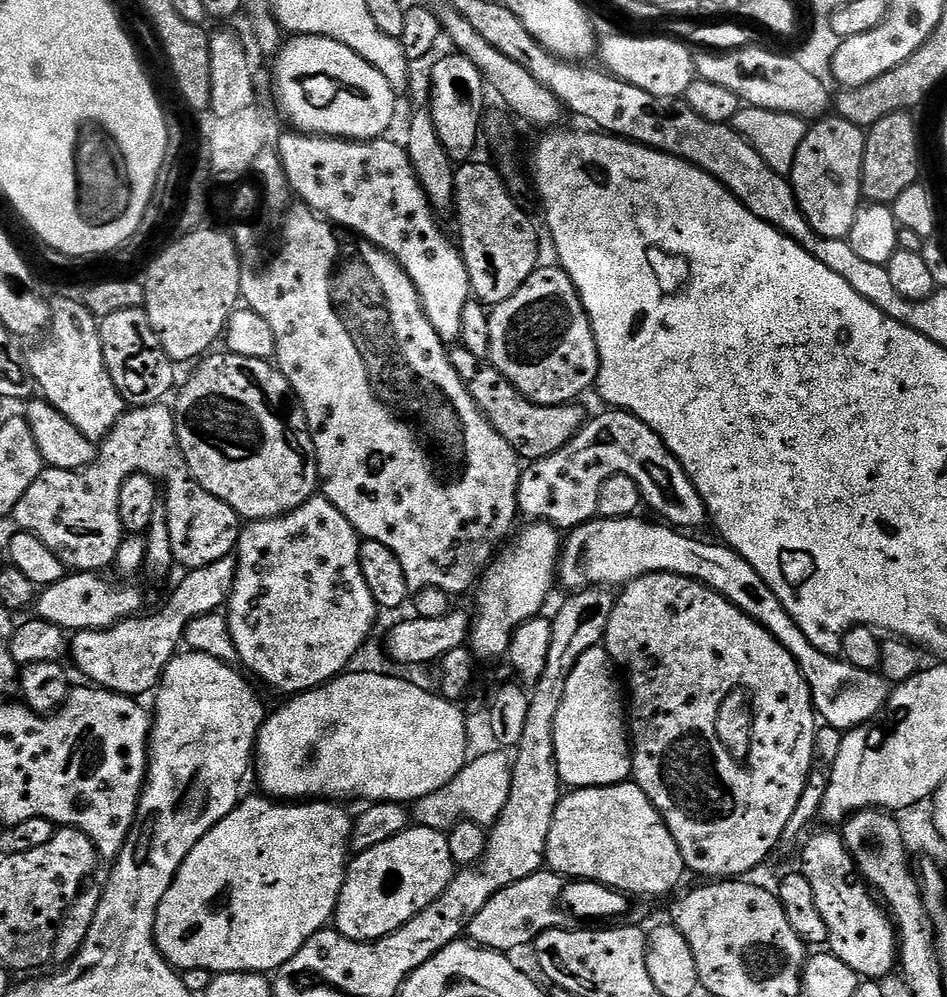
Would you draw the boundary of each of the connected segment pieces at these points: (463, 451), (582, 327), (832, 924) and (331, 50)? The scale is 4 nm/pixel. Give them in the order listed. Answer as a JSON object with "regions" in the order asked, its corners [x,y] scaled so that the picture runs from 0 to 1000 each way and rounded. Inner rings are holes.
{"regions":[[[[320,203],[309,204],[299,214],[298,220],[300,230],[296,233],[296,254],[288,259],[284,269],[254,268],[253,296],[257,304],[268,311],[268,315],[281,319],[289,335],[289,364],[302,383],[306,383],[312,404],[325,426],[325,434],[329,436],[329,453],[334,457],[334,476],[340,495],[353,509],[361,512],[361,516],[376,529],[377,535],[384,542],[403,544],[403,548],[412,548],[412,552],[416,552],[416,560],[424,564],[424,572],[429,572],[429,584],[436,595],[448,590],[461,590],[474,596],[497,595],[504,589],[512,570],[525,557],[526,551],[546,529],[545,496],[551,472],[549,458],[539,443],[534,443],[534,439],[530,439],[530,435],[517,427],[517,423],[496,399],[490,384],[484,379],[484,371],[479,371],[475,363],[474,350],[463,339],[463,335],[458,335],[458,327],[454,327],[454,319],[450,319],[441,291],[437,291],[437,283],[433,283],[429,271],[424,271],[424,267],[420,267],[420,263],[402,249],[396,249],[375,235],[364,236],[364,241],[359,241],[360,234]]],[[[590,267],[584,269],[567,268],[565,273],[555,279],[555,283],[534,303],[523,306],[518,310],[517,323],[517,351],[515,356],[523,369],[537,381],[542,387],[566,405],[603,405],[611,402],[612,396],[620,389],[624,390],[631,379],[634,370],[634,356],[631,347],[627,343],[625,328],[621,322],[619,311],[612,302],[610,291],[606,283],[596,270]]],[[[883,832],[870,834],[874,835],[859,834],[848,844],[849,856],[845,859],[844,870],[860,892],[860,905],[864,905],[864,914],[872,925],[873,950],[880,959],[889,961],[889,965],[910,981],[929,983],[947,970],[948,936],[930,904],[905,875],[890,838]]],[[[308,36],[307,39],[290,53],[291,65],[287,68],[287,92],[291,95],[291,104],[296,107],[296,112],[305,120],[307,127],[312,131],[320,132],[327,136],[354,136],[357,140],[399,140],[407,135],[405,132],[414,124],[414,119],[418,116],[418,96],[419,89],[414,87],[414,81],[404,76],[395,65],[386,62],[380,56],[373,56],[370,46],[361,46],[361,42],[353,42],[343,36]]]]}

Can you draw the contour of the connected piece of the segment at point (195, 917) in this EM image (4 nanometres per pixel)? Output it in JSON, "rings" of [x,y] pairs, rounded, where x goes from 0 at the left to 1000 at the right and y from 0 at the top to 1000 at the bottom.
{"rings":[[[269,796],[254,801],[247,813],[239,816],[234,824],[226,827],[222,834],[196,857],[188,877],[182,883],[180,893],[175,893],[175,901],[165,910],[165,948],[174,963],[187,973],[195,971],[212,971],[222,973],[225,977],[233,975],[273,975],[276,977],[290,976],[297,971],[332,937],[343,934],[355,917],[357,897],[363,888],[370,866],[370,848],[372,845],[373,815],[367,815],[362,805],[352,804],[341,800],[324,804],[288,804],[278,797]]]}

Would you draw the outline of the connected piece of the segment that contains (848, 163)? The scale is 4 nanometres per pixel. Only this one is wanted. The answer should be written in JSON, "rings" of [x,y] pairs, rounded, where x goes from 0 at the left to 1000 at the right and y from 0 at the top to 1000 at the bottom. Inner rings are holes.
{"rings":[[[875,114],[850,131],[847,146],[843,146],[835,161],[834,184],[841,202],[857,232],[866,237],[894,241],[898,227],[902,227],[902,215],[906,215],[910,204],[908,168],[913,135],[913,129],[902,122]]]}

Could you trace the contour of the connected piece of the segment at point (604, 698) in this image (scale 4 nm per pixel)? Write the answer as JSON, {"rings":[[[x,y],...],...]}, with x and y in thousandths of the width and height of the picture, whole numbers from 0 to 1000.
{"rings":[[[637,648],[619,652],[598,680],[598,696],[593,696],[593,708],[585,720],[585,752],[589,776],[601,791],[658,786],[667,778],[661,698],[646,659]]]}

